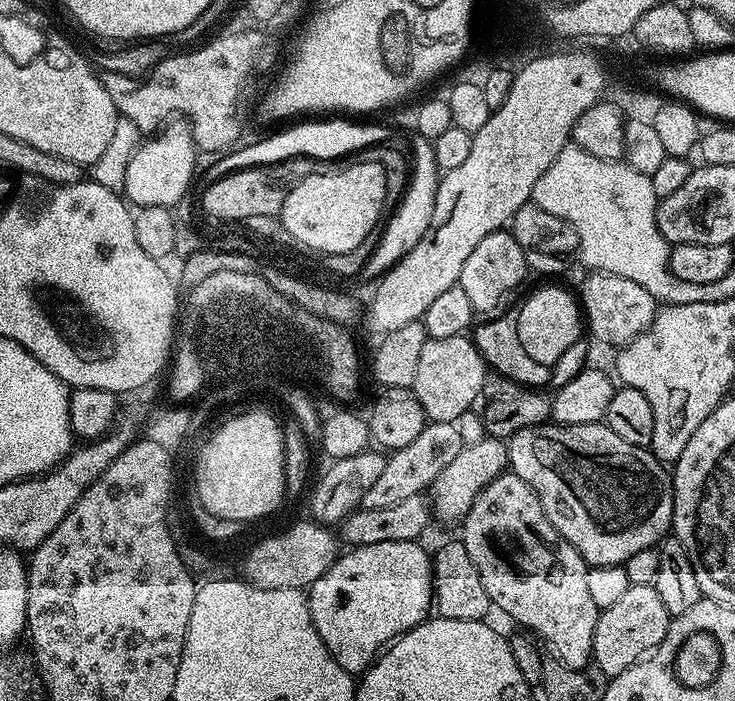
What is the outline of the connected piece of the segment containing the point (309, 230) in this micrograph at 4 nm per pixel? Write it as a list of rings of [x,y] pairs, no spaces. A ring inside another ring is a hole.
[[[378,162],[345,164],[345,168],[337,167],[326,174],[310,174],[291,185],[283,193],[282,203],[278,208],[278,219],[284,223],[284,229],[288,231],[289,237],[308,248],[313,248],[317,254],[346,255],[354,251],[360,243],[376,232],[376,223],[379,222],[380,216],[382,220],[385,215],[386,170]]]

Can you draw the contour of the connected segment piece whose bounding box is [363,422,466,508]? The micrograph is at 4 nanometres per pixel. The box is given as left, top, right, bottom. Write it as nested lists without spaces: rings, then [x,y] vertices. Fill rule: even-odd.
[[[428,422],[425,423],[422,434],[410,442],[410,446],[402,446],[395,449],[388,456],[386,470],[378,477],[378,482],[366,490],[366,498],[363,502],[365,508],[381,508],[382,506],[394,506],[394,502],[406,502],[406,498],[427,493],[431,484],[436,481],[438,474],[458,458],[465,448],[462,442],[462,434],[458,434],[453,422]]]

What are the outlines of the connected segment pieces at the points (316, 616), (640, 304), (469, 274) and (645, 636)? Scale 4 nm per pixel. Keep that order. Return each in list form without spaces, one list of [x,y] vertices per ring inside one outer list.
[[[407,540],[349,547],[349,552],[337,555],[326,574],[307,589],[314,626],[342,670],[353,674],[367,672],[396,637],[429,619],[434,608],[432,557],[422,545]]]
[[[589,271],[587,275],[584,285],[581,286],[580,292],[578,291],[578,300],[582,305],[583,315],[586,317],[587,331],[589,328],[602,343],[616,344],[615,346],[629,344],[635,336],[642,334],[652,325],[658,302],[647,290],[642,286],[638,286],[638,282],[630,282],[630,278],[618,278],[609,272]]]
[[[501,230],[491,232],[482,238],[474,246],[470,258],[462,265],[459,287],[466,290],[470,298],[470,306],[474,306],[476,316],[480,318],[491,318],[499,316],[504,304],[512,296],[512,291],[530,276],[530,269],[526,258],[522,254],[522,246],[512,236],[511,231]]]
[[[632,584],[630,590],[624,591],[624,596],[620,597],[615,606],[600,609],[600,617],[594,626],[594,666],[609,678],[622,674],[622,670],[630,670],[630,666],[652,655],[653,650],[662,642],[662,638],[666,638],[666,630],[672,625],[673,619],[666,610],[655,584]]]

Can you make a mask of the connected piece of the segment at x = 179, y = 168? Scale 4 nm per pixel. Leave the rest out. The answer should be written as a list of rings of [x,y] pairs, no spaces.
[[[169,122],[163,125],[155,135],[145,139],[134,154],[134,158],[130,158],[130,166],[126,166],[123,195],[131,203],[133,200],[137,209],[146,206],[163,208],[176,206],[192,184],[197,153],[197,146],[192,140],[192,130],[187,123]]]

